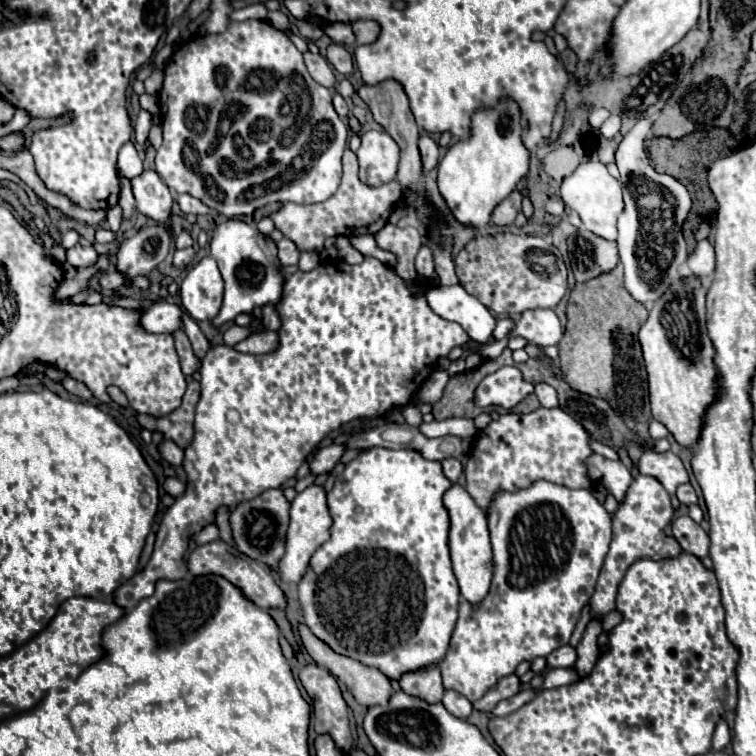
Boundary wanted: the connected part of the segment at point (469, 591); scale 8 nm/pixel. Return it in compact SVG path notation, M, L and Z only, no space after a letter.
M452 483L452 487L442 497L444 507L450 517L450 531L448 531L448 547L450 547L450 559L454 567L454 575L460 585L460 593L466 601L478 603L482 595L490 589L490 533L486 527L486 515L476 505L476 501L470 497L470 493L460 485Z

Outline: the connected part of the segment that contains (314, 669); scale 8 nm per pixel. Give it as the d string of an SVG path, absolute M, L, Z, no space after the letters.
M306 665L300 669L300 681L314 703L316 733L330 735L336 749L350 753L354 741L348 723L348 705L340 693L336 677L318 665Z

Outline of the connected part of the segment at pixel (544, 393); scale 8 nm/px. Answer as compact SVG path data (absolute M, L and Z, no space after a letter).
M538 383L534 391L536 391L536 397L538 397L538 401L540 401L540 405L542 405L542 407L546 407L546 409L558 407L558 397L556 397L554 387L544 385L544 383Z

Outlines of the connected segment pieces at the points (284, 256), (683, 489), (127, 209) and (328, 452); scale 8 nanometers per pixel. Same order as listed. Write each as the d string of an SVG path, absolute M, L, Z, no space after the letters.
M282 239L282 241L278 241L278 257L280 257L284 267L298 265L300 251L298 251L298 247L290 239Z
M682 483L678 489L676 489L676 497L682 505L692 505L696 503L696 493L694 493L694 487L690 483Z
M120 177L120 199L118 199L118 205L122 207L122 217L124 219L130 219L132 213L134 213L134 195L130 191L130 181Z
M328 445L328 447L322 447L310 461L310 471L312 473L330 473L342 459L346 447L344 445Z

